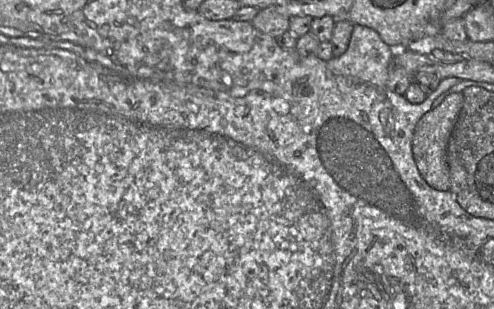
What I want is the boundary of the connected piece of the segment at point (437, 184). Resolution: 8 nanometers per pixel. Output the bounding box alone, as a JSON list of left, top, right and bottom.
[412,92,463,191]

